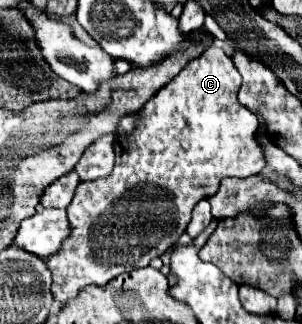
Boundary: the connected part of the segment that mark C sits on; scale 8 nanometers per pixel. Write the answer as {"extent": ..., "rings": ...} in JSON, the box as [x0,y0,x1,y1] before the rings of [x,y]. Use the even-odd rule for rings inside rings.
{"extent":[46,45,266,303],"rings":[[[210,45],[200,57],[192,59],[168,85],[164,85],[140,111],[140,127],[136,127],[136,131],[132,133],[132,137],[124,137],[124,139],[116,139],[116,165],[114,165],[114,171],[108,175],[108,177],[102,177],[102,179],[94,179],[94,181],[82,181],[78,185],[78,191],[72,199],[72,203],[68,205],[68,223],[72,227],[70,231],[70,237],[64,241],[64,247],[60,247],[60,251],[52,257],[46,259],[46,267],[52,271],[52,295],[58,303],[68,303],[70,299],[74,299],[78,295],[80,289],[88,287],[88,285],[106,285],[110,279],[114,279],[116,275],[120,273],[126,273],[126,271],[134,271],[134,269],[140,269],[140,267],[148,267],[148,263],[154,259],[154,257],[160,257],[164,251],[168,251],[170,247],[174,247],[178,243],[178,239],[184,235],[186,231],[186,225],[190,221],[190,213],[194,209],[194,205],[200,201],[200,199],[208,199],[212,197],[218,187],[220,187],[220,181],[226,179],[226,177],[250,177],[254,173],[260,173],[266,163],[264,163],[264,149],[260,147],[258,139],[256,139],[256,133],[258,133],[258,117],[248,111],[246,107],[240,105],[238,101],[238,89],[240,89],[240,73],[236,71],[232,59],[224,53],[224,49],[216,47],[216,45]]]}

